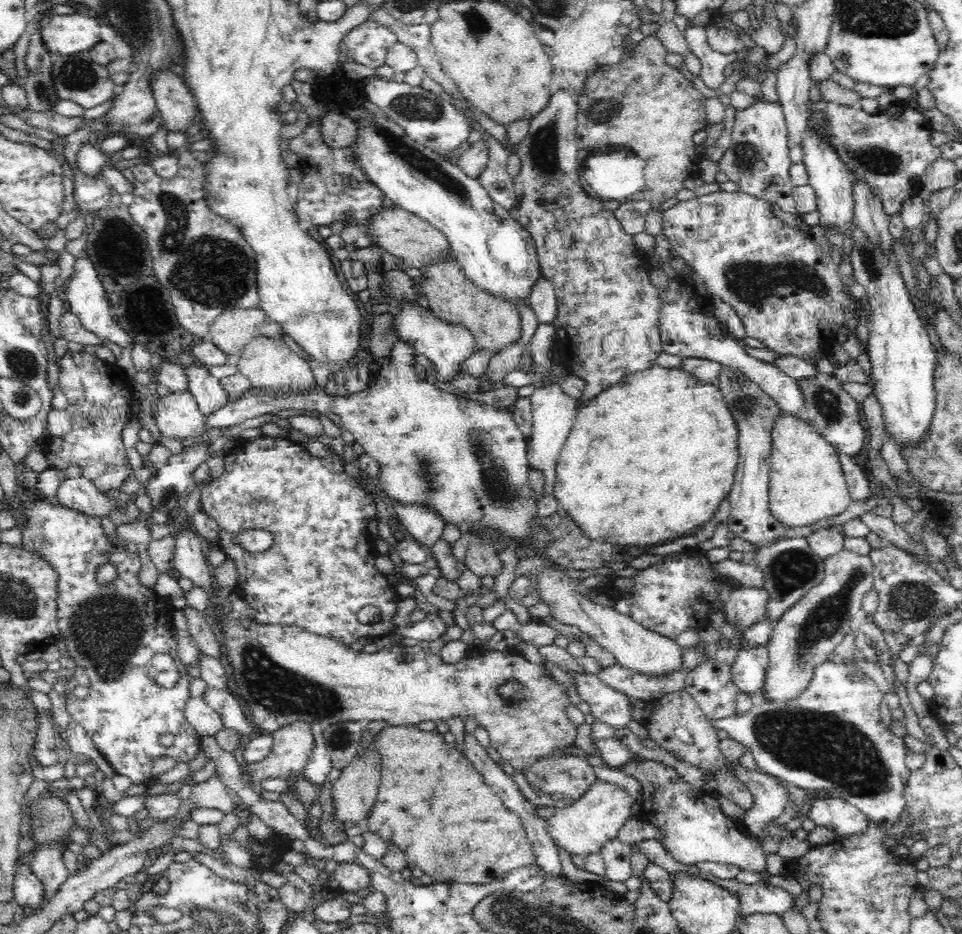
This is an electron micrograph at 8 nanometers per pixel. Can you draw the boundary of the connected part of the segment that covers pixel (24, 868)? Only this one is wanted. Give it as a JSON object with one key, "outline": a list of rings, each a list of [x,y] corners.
{"outline":[[[20,861],[14,868],[13,902],[18,906],[36,908],[44,898],[44,885],[32,872],[29,865],[21,865]]]}

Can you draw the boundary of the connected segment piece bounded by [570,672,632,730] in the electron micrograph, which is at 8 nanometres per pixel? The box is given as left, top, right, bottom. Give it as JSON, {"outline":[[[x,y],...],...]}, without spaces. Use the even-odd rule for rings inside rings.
{"outline":[[[570,672],[570,674],[575,677],[575,686],[581,700],[587,702],[591,708],[591,718],[606,722],[617,730],[626,727],[626,724],[632,720],[632,700],[628,695],[604,684],[596,675],[577,672]]]}

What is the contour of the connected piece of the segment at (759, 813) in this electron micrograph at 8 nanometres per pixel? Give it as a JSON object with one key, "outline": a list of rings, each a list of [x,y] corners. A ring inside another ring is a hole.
{"outline":[[[738,760],[730,761],[734,777],[738,777],[754,795],[754,804],[745,812],[741,827],[752,838],[757,838],[760,842],[757,844],[761,845],[765,837],[764,826],[778,818],[787,805],[794,804],[778,778],[743,768]]]}

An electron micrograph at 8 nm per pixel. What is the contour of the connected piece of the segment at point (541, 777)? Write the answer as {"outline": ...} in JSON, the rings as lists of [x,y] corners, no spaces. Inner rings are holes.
{"outline":[[[552,756],[530,767],[525,776],[536,793],[560,792],[571,801],[584,796],[597,782],[594,766],[582,756]]]}

